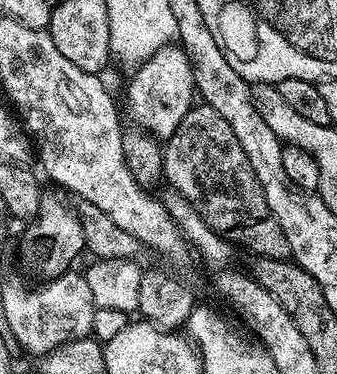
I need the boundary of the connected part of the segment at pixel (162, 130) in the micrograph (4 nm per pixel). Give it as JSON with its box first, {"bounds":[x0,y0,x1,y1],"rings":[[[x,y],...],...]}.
{"bounds":[127,44,197,140],"rings":[[[168,44],[153,52],[153,56],[136,70],[139,71],[132,76],[127,86],[127,106],[135,117],[134,125],[160,140],[166,140],[175,133],[197,98],[187,53],[178,44]]]}

